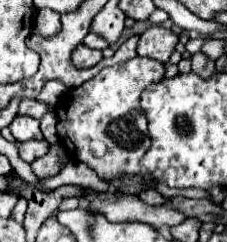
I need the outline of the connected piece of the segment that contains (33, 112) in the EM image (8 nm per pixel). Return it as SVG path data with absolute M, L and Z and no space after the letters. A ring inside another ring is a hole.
M22 100L20 102L20 108L18 108L18 114L28 114L32 118L42 118L46 112L50 112L52 108L48 104L40 104L36 100Z

